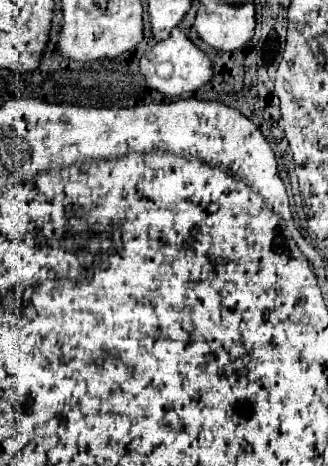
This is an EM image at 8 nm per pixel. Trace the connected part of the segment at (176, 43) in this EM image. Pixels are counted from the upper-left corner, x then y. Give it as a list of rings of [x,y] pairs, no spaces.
[[[174,28],[168,40],[152,46],[142,56],[140,70],[142,70],[148,86],[166,96],[180,96],[186,92],[196,92],[196,90],[204,88],[214,76],[212,60],[196,44],[192,44],[192,40],[186,36],[186,32],[182,28]]]

